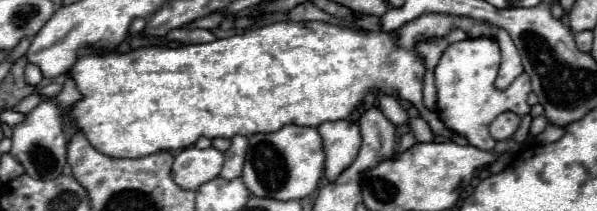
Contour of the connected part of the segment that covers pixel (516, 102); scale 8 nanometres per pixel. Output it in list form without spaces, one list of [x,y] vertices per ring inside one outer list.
[[[465,39],[459,43],[451,43],[441,55],[435,67],[435,85],[437,85],[437,115],[445,123],[447,129],[467,137],[467,141],[483,151],[491,151],[495,147],[495,139],[489,135],[491,121],[505,113],[517,113],[519,117],[529,113],[527,95],[531,91],[529,75],[519,75],[507,89],[497,89],[495,79],[499,73],[501,53],[495,39]]]

